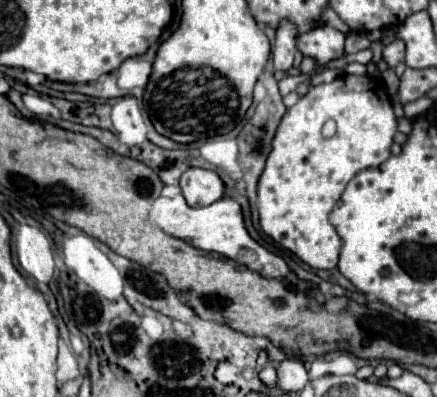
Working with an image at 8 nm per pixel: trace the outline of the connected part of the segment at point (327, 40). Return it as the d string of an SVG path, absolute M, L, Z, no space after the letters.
M319 24L311 32L299 36L297 48L303 56L315 60L315 74L321 74L327 62L345 56L345 34L329 24Z

